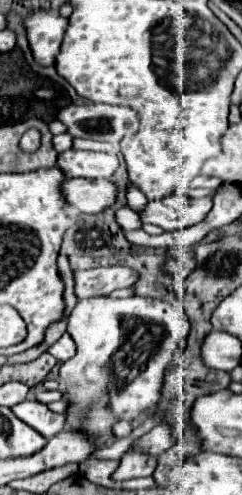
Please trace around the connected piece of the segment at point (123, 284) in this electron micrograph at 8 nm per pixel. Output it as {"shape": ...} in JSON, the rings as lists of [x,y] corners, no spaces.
{"shape":[[[115,265],[74,270],[74,292],[78,300],[108,296],[116,288],[128,288],[138,281],[138,273],[127,266]]]}

